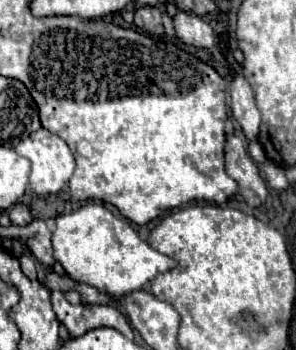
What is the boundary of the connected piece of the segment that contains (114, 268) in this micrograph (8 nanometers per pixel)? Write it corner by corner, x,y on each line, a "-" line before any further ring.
87,201
77,211
59,215
55,221
55,259
63,265
73,281
91,285
103,293
119,297
137,289
145,289
159,273
177,267
175,259
155,251
135,233
126,219
111,213
102,201

